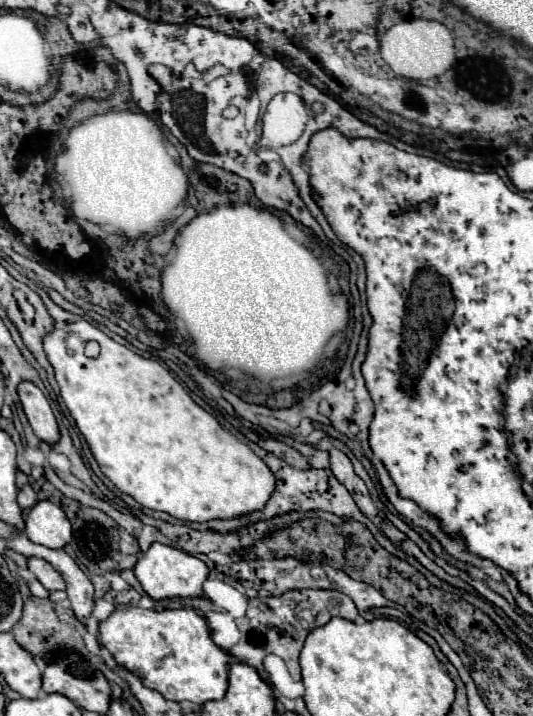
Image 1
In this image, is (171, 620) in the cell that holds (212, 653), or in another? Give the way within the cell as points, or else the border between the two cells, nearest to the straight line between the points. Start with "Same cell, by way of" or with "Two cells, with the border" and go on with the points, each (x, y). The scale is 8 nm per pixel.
Same cell, by way of (214, 652), (192, 656)

